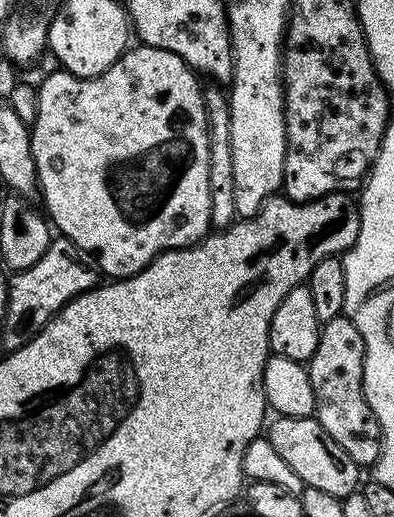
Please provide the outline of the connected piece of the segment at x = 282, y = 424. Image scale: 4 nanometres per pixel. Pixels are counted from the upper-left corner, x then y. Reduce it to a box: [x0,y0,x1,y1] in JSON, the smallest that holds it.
[267,416,363,499]

